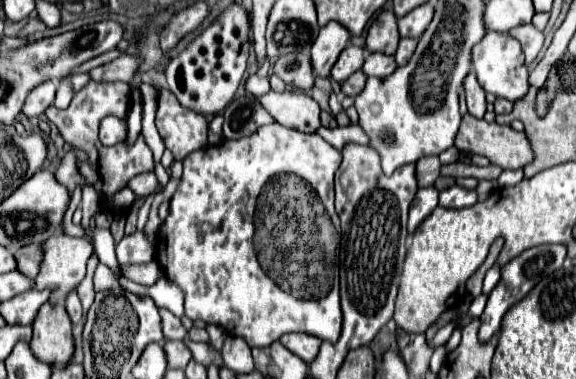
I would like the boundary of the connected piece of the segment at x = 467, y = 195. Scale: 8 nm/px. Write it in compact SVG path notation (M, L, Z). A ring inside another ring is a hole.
M452 185L440 191L440 207L462 209L462 207L470 207L472 203L476 203L476 191L462 189L460 185Z

